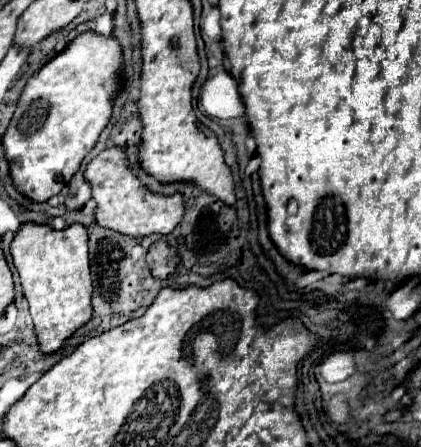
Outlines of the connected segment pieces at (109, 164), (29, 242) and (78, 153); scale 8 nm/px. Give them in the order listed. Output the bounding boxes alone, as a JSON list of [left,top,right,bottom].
[[84,146,184,236],[10,222,92,354],[2,30,124,202]]

